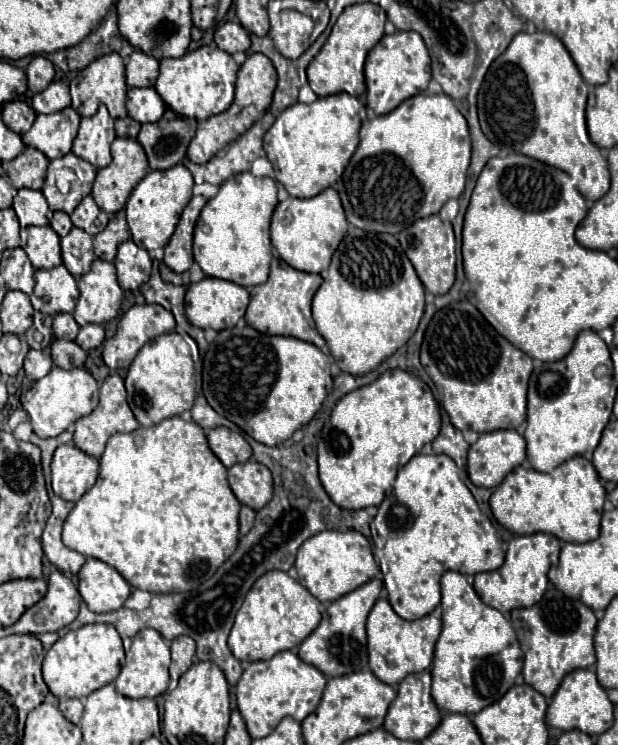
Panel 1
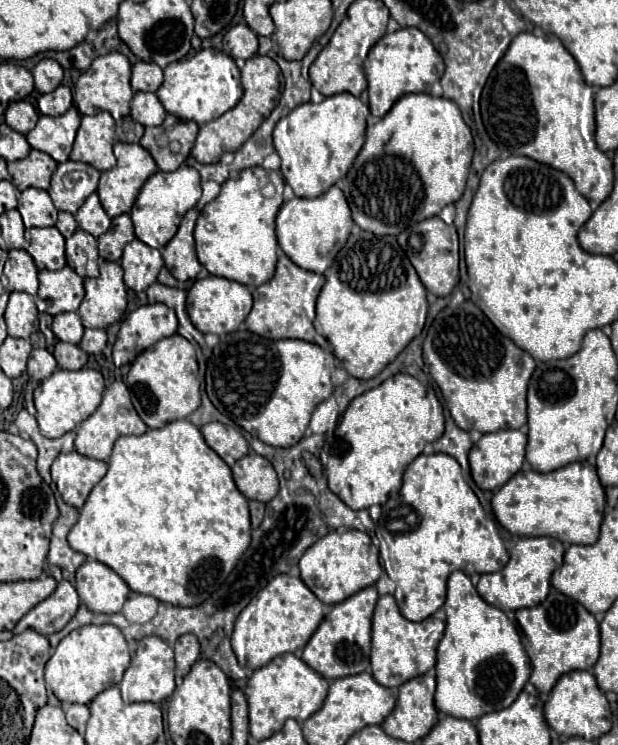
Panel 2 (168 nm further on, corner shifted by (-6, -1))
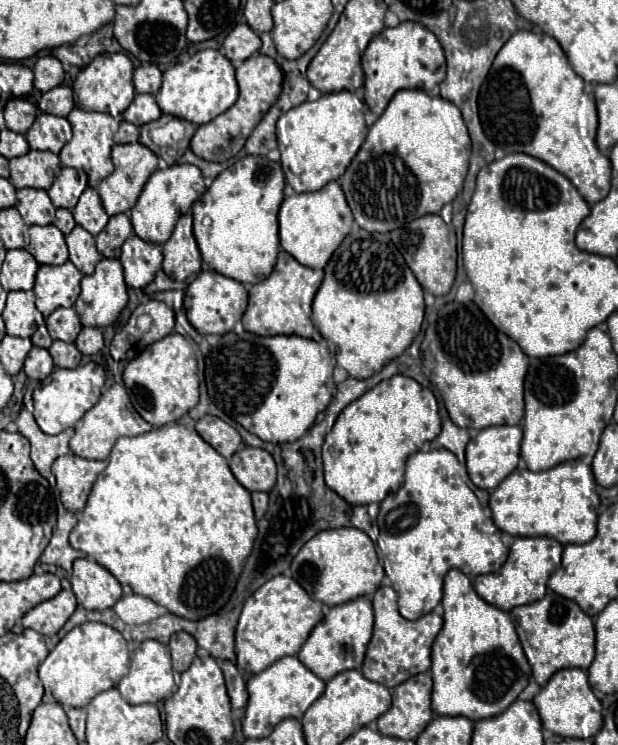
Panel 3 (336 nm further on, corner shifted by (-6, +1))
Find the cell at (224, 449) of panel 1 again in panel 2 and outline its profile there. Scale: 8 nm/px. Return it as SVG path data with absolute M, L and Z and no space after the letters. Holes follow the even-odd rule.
M209 423L201 427L201 433L207 441L207 445L229 465L233 467L241 457L245 457L249 453L249 443L245 441L245 437L223 423Z

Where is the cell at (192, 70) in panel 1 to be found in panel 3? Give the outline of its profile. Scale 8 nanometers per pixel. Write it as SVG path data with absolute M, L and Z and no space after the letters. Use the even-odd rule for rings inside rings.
M199 51L187 63L177 63L163 73L163 85L161 91L155 95L155 101L163 113L171 113L195 125L209 123L237 101L235 69L229 59L225 59L225 55L221 55L219 51Z

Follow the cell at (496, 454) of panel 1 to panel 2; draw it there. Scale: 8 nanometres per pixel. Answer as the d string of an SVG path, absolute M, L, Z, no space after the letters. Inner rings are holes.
M501 429L495 433L485 433L471 449L469 453L469 465L471 465L471 475L473 481L477 483L479 489L489 489L495 491L505 485L523 465L525 461L525 447L527 447L527 435L517 429Z

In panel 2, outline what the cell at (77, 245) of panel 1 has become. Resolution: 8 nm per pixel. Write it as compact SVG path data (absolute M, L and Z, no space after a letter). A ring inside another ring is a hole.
M77 229L73 237L67 239L67 265L81 277L97 277L97 239L83 231Z

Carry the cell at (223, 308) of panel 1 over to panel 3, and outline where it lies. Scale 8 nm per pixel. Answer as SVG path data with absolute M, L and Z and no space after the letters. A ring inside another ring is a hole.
M211 269L201 271L185 289L185 311L189 323L197 327L203 335L225 335L229 333L235 323L243 317L245 307L247 307L247 289L243 283L225 277L221 273L215 273Z

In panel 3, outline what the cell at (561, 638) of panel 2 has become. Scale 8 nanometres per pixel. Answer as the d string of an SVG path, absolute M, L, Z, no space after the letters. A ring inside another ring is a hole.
M547 591L547 595L539 601L515 607L511 615L515 621L520 643L525 647L525 655L529 659L533 677L539 685L545 685L547 679L559 669L579 667L585 671L591 665L595 657L593 621L571 599Z

